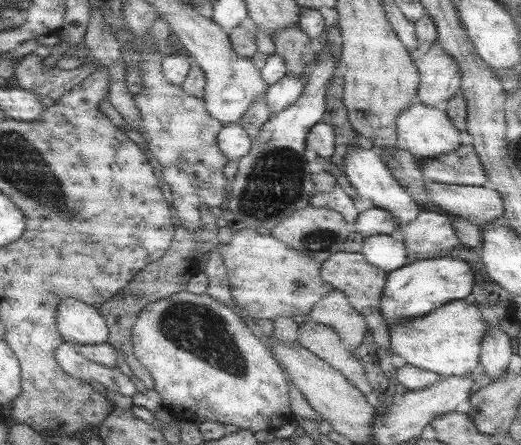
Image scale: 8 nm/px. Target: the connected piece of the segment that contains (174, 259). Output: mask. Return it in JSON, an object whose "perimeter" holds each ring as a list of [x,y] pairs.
{"perimeter":[[[206,212],[202,214],[202,224],[200,228],[192,234],[184,228],[174,228],[174,236],[172,236],[172,242],[168,246],[168,250],[164,252],[162,258],[154,260],[154,264],[146,264],[146,268],[142,268],[128,284],[126,288],[122,288],[120,292],[116,292],[110,300],[106,300],[102,306],[100,306],[100,314],[106,322],[106,328],[108,328],[108,340],[106,344],[124,352],[126,356],[126,364],[130,366],[132,374],[138,378],[138,382],[146,388],[146,390],[152,390],[154,388],[154,380],[150,376],[150,372],[134,358],[132,354],[132,328],[134,328],[134,322],[138,320],[138,314],[142,314],[142,310],[146,308],[146,304],[152,304],[156,300],[164,300],[168,296],[174,296],[178,292],[184,292],[186,290],[186,284],[192,276],[200,274],[200,268],[194,264],[194,256],[196,256],[196,240],[200,238],[202,240],[202,250],[208,254],[212,248],[218,246],[218,228],[216,226],[216,218]]]}

